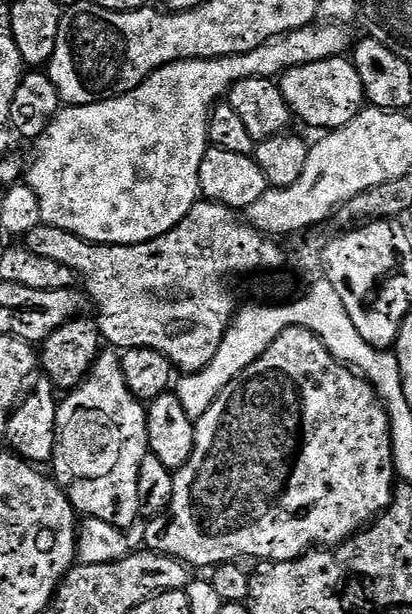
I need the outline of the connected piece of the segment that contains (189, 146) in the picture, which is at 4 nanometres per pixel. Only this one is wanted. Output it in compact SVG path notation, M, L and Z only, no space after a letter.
M336 23L302 27L289 32L288 35L273 37L269 41L265 41L265 45L261 45L249 53L226 55L220 59L182 59L180 63L170 63L164 67L159 67L152 75L148 75L142 83L138 83L132 91L126 91L124 95L118 95L116 99L102 99L100 103L85 105L84 107L64 106L59 114L51 120L49 126L43 130L42 135L39 136L37 140L39 148L35 151L35 160L29 163L25 171L26 186L33 189L33 193L39 202L40 220L53 225L57 229L65 229L90 243L144 243L153 237L161 237L161 233L169 233L169 229L173 229L178 225L189 213L189 209L193 209L195 204L200 202L199 170L201 169L201 161L209 149L207 124L211 122L211 112L222 100L219 98L222 95L224 98L230 92L231 87L237 85L237 81L245 81L246 79L274 80L282 75L284 71L289 70L290 67L342 56L346 52L343 50L347 47L347 32L349 31L346 26L339 26Z

